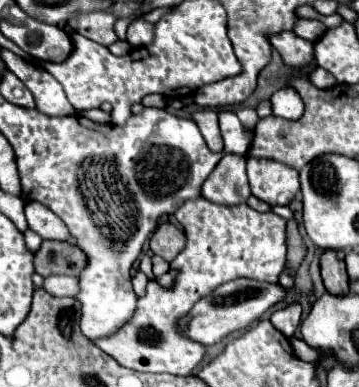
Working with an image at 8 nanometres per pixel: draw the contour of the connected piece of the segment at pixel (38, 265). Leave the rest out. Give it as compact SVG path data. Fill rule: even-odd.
M43 241L41 249L35 253L35 271L41 277L49 275L77 275L85 267L85 255L77 251L75 245L61 241Z

